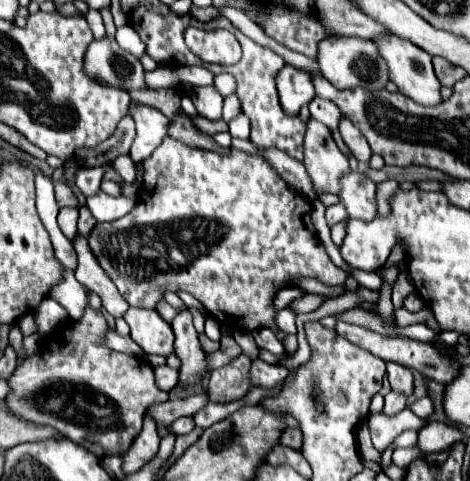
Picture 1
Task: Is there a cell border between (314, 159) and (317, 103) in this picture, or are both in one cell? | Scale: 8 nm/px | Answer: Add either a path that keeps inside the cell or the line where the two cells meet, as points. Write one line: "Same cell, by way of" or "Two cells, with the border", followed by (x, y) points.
Two cells, with the border (312, 118), (318, 120), (320, 123), (325, 124), (325, 126), (327, 126), (327, 128), (330, 128), (332, 131)

